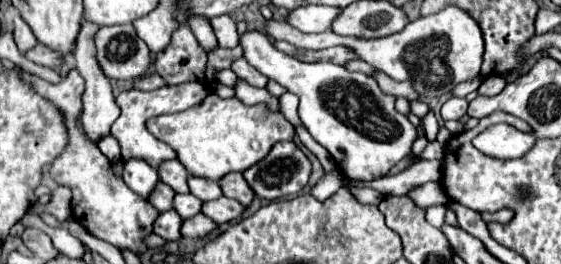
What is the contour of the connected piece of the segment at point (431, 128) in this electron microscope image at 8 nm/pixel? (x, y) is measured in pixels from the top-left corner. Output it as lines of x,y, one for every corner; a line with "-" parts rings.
432,110
429,111
423,121
425,121
425,135
427,135
427,139
435,139
439,131
439,125

